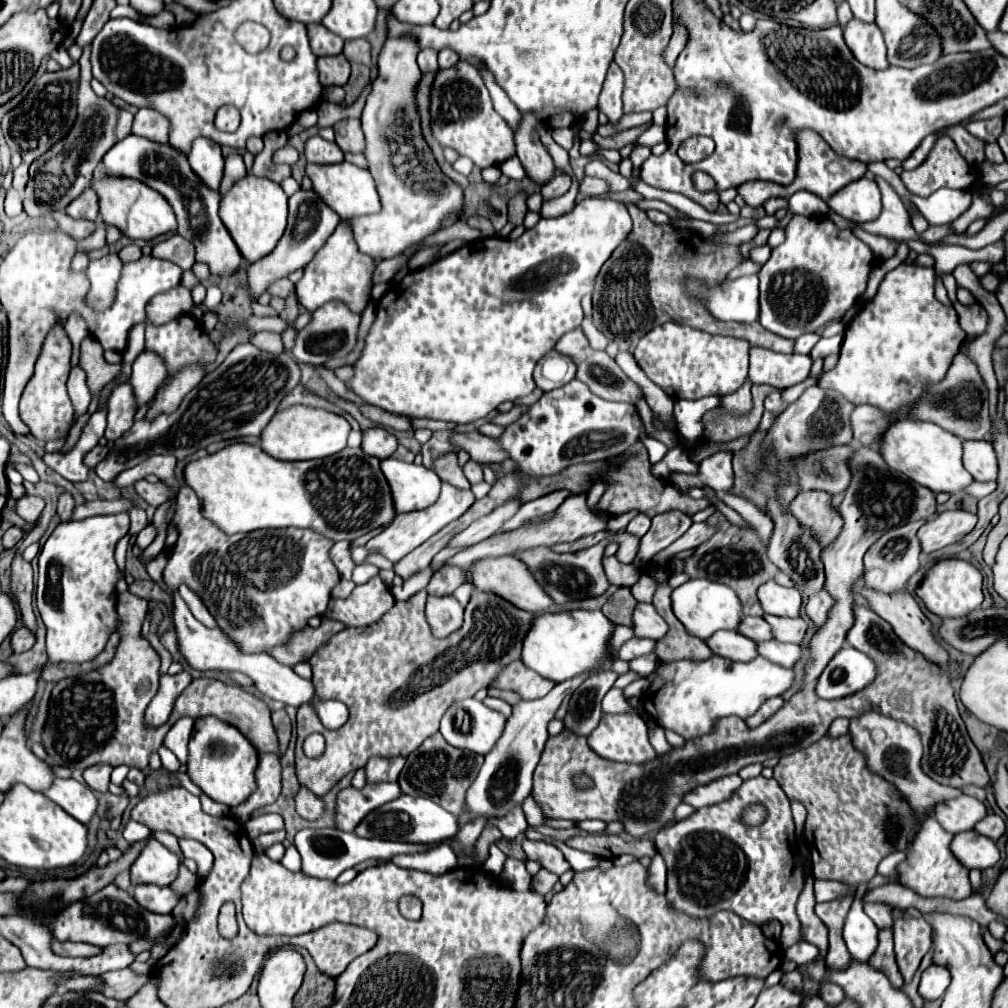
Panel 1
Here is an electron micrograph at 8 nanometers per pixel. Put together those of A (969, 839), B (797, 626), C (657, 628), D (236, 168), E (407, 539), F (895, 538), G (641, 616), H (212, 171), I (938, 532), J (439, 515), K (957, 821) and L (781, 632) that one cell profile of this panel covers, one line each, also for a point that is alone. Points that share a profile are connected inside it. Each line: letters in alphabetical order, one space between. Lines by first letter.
A
B L
C G
D
E J
F
H
I
K

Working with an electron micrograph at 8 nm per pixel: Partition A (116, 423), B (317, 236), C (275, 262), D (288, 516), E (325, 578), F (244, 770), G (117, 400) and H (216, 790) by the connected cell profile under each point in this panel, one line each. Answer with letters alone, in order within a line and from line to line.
A G
B C
D
E
F H

